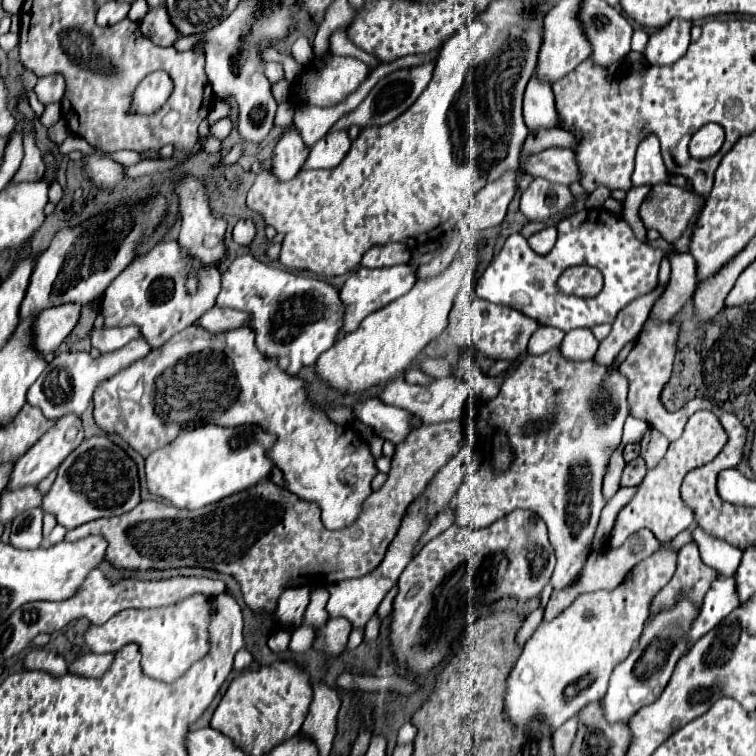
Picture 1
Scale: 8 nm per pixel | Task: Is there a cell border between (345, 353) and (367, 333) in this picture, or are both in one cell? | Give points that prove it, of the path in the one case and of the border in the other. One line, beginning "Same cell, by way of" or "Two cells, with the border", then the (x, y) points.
Same cell, by way of (354, 341)

